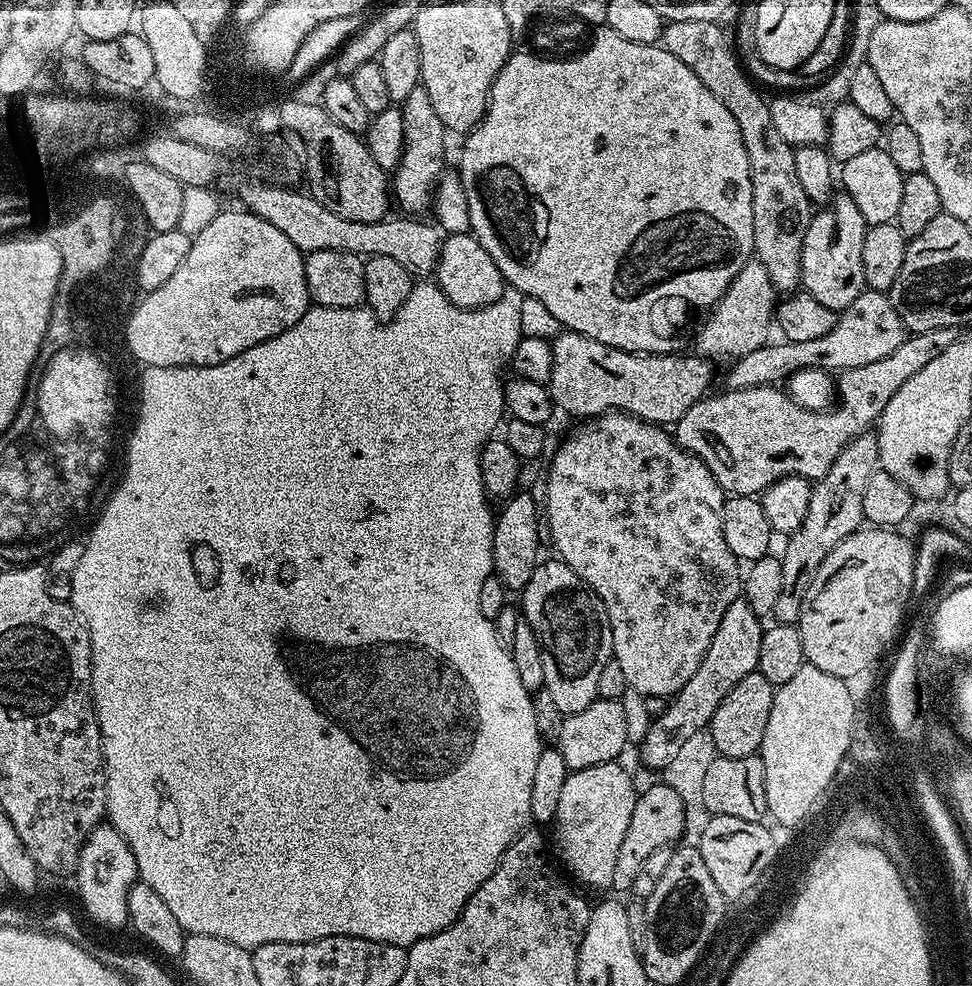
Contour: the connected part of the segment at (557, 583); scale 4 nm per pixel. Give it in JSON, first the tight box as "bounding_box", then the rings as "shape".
{"bounding_box":[519,558,612,714],"shape":[[[559,558],[537,563],[530,582],[519,593],[519,611],[534,630],[542,650],[543,689],[550,692],[563,714],[586,710],[597,699],[598,677],[612,655],[610,618],[604,603],[590,590],[588,583]]]}

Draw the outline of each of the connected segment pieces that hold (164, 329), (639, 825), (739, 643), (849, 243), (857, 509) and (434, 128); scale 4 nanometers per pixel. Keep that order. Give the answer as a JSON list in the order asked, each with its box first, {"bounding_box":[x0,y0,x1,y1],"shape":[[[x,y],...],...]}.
[{"bounding_box":[126,211,310,368],"shape":[[[220,211],[218,218],[214,218],[214,222],[210,222],[210,226],[206,226],[206,230],[202,230],[202,234],[192,237],[190,254],[186,254],[186,262],[182,262],[182,266],[178,266],[178,270],[174,270],[172,277],[167,282],[162,282],[162,286],[158,286],[158,290],[147,293],[143,297],[145,300],[133,312],[130,312],[126,320],[130,324],[130,346],[135,349],[135,357],[141,365],[150,368],[201,368],[221,364],[250,350],[250,346],[258,346],[258,342],[266,342],[266,338],[274,338],[278,334],[290,330],[290,326],[294,326],[298,322],[298,318],[302,318],[302,314],[308,311],[310,301],[304,273],[305,253],[300,252],[298,246],[294,246],[294,242],[290,242],[290,238],[286,238],[286,234],[282,234],[282,230],[270,226],[270,222],[258,218],[250,211],[239,211]]]},{"bounding_box":[612,782,684,890],"shape":[[[659,782],[653,786],[639,793],[636,797],[636,805],[634,806],[633,814],[630,817],[630,824],[626,829],[626,836],[622,839],[621,849],[618,850],[618,858],[615,863],[614,878],[612,888],[624,888],[624,890],[631,889],[632,876],[638,870],[638,866],[642,866],[642,862],[646,858],[650,858],[650,854],[654,854],[654,850],[659,848],[666,848],[675,845],[677,841],[684,835],[684,806],[683,800],[678,796],[676,790],[665,782]]]},{"bounding_box":[640,598,763,771],"shape":[[[741,598],[726,606],[726,613],[718,624],[717,633],[693,678],[673,697],[666,712],[649,725],[640,741],[640,760],[648,768],[661,771],[671,764],[682,745],[695,732],[707,729],[714,711],[722,700],[748,674],[757,671],[758,653],[763,636],[761,617],[754,614],[748,601]]]},{"bounding_box":[800,194,869,314],"shape":[[[836,194],[827,206],[813,215],[806,230],[800,251],[800,282],[803,291],[810,293],[814,302],[822,302],[822,306],[834,314],[843,312],[858,294],[866,291],[862,274],[862,242],[868,229],[869,225],[864,223],[862,213],[852,199],[847,194]]]},{"bounding_box":[771,430,879,625],"shape":[[[869,430],[851,440],[842,450],[842,454],[834,458],[834,466],[826,470],[821,480],[813,483],[806,522],[802,522],[799,530],[787,537],[788,545],[782,551],[782,594],[778,594],[778,602],[774,602],[771,615],[775,623],[799,625],[806,585],[816,575],[818,566],[822,566],[826,554],[830,554],[830,550],[834,550],[838,542],[859,532],[865,523],[862,490],[866,490],[870,474],[874,474],[879,468],[878,435]]]},{"bounding_box":[390,87,446,214],"shape":[[[424,87],[410,90],[410,95],[399,105],[402,114],[402,130],[404,131],[404,153],[400,165],[390,176],[390,192],[400,203],[401,213],[424,214],[434,204],[436,183],[445,175],[444,168],[444,136],[446,129],[442,118],[438,118],[433,104],[430,103],[430,94],[426,94]]]}]

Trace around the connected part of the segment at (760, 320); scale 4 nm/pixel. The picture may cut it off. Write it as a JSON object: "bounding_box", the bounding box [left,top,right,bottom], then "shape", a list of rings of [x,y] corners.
{"bounding_box":[695,262,778,362],"shape":[[[749,262],[734,278],[734,282],[730,282],[726,294],[722,294],[718,303],[703,317],[704,325],[701,326],[700,333],[696,336],[695,351],[709,361],[717,362],[716,360],[722,359],[723,356],[739,358],[750,354],[750,350],[758,350],[763,344],[769,343],[768,331],[773,331],[774,309],[777,304],[778,293],[772,287],[770,274],[766,274],[766,266],[762,266],[758,262]]]}

